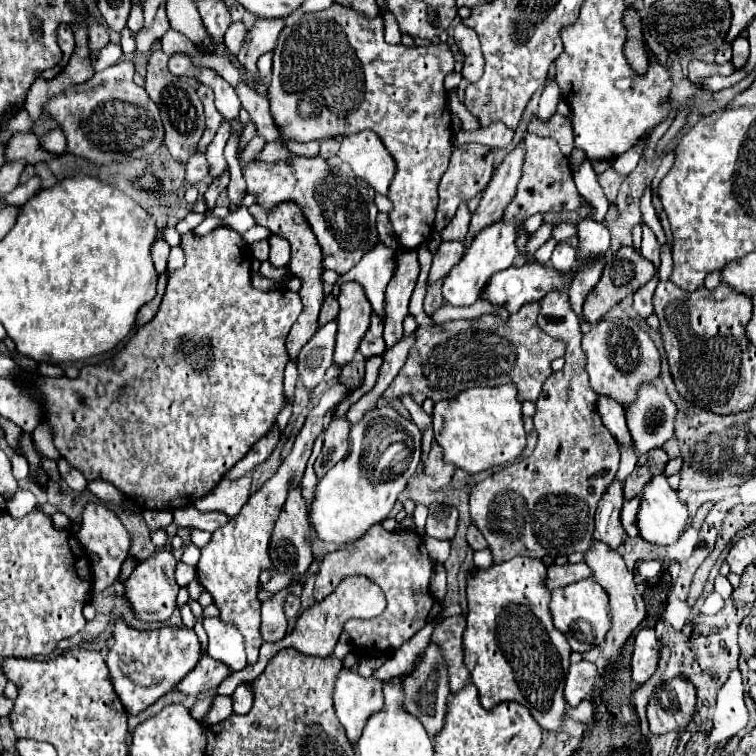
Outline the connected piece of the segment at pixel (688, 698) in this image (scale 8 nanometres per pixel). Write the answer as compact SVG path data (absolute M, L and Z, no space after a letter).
M673 678L663 682L647 704L647 718L651 734L683 730L695 716L695 688L689 680Z

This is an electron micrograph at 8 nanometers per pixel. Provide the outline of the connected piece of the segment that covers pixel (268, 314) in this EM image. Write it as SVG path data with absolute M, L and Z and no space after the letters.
M219 226L203 238L197 238L191 232L187 232L187 234L183 234L181 246L185 250L187 262L185 262L183 268L171 272L163 302L159 306L159 312L155 314L155 318L151 322L147 322L145 326L141 326L135 332L135 336L127 342L127 346L117 356L113 356L113 360L107 366L105 364L85 366L75 380L43 378L43 376L37 376L37 374L17 380L41 404L43 422L47 422L49 428L53 430L53 444L59 450L59 454L73 468L81 470L87 480L111 482L135 506L143 508L143 510L145 508L149 508L149 510L155 510L155 508L177 510L177 508L187 508L187 506L195 504L199 498L207 496L217 486L217 482L225 476L225 472L229 468L233 468L251 450L251 446L273 428L275 418L285 404L285 400L283 400L283 370L289 362L289 356L287 356L287 350L285 350L285 338L287 338L291 326L295 324L297 316L303 310L297 292L291 292L291 290L267 290L267 292L263 292L263 290L255 290L251 286L253 254L251 254L251 246L241 238L239 232L235 232L227 226Z

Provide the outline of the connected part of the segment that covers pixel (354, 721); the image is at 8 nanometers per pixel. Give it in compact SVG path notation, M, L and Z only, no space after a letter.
M341 670L335 682L335 714L347 732L351 746L357 746L359 734L371 714L383 708L383 680L363 678L355 670Z

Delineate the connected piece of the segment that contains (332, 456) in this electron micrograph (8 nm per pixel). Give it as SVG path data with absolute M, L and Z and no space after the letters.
M335 418L327 426L321 454L317 456L315 466L313 466L317 478L323 478L323 474L327 474L327 470L331 470L331 466L335 466L347 454L349 428L351 428L351 424L345 418Z

